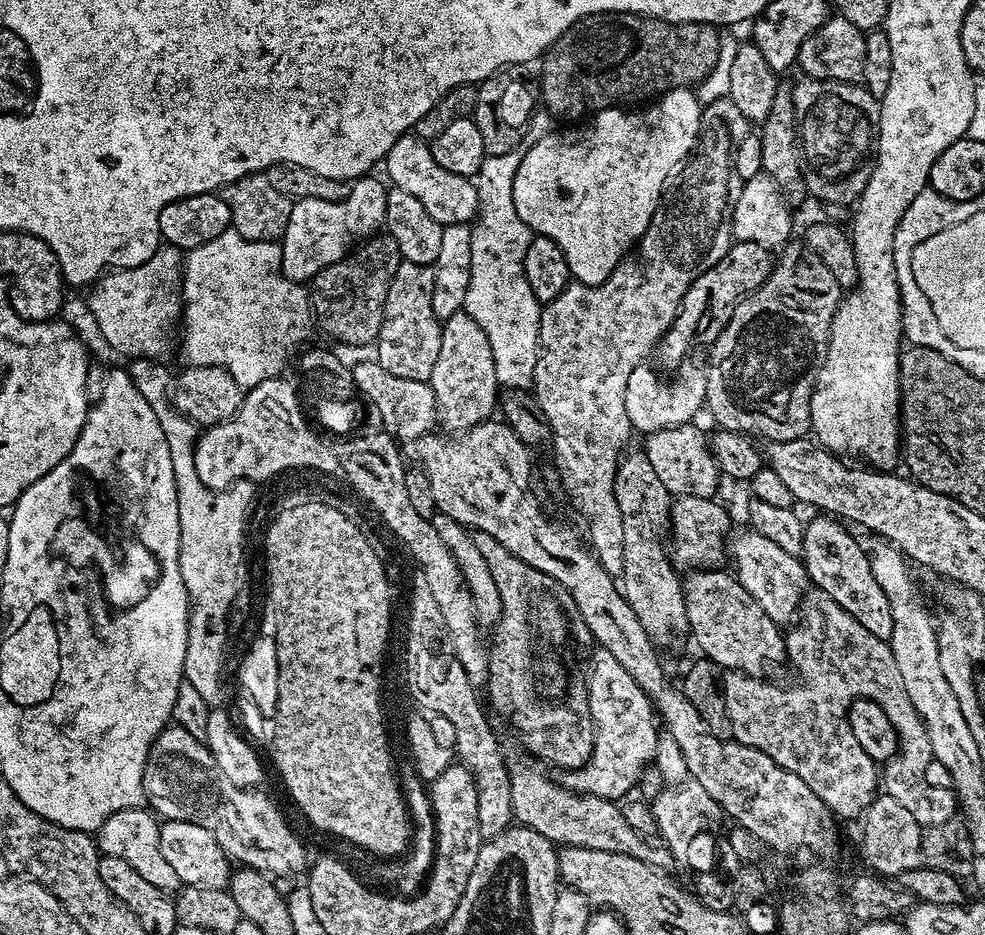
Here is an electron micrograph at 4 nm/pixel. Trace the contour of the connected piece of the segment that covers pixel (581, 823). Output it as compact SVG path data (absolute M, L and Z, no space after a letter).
M528 754L507 757L512 815L525 828L533 828L557 846L606 850L614 854L626 854L661 870L671 869L674 857L663 843L655 842L647 835L640 835L631 828L621 812L619 803L597 796L580 796L566 790L555 779L532 768L533 757Z

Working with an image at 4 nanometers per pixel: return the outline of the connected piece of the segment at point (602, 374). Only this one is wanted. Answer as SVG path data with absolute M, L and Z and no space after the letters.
M722 99L722 100L715 100L714 102L710 102L709 104L703 105L700 109L700 129L698 130L698 138L696 139L696 147L692 150L692 155L688 157L687 160L684 161L683 164L680 165L678 169L678 174L673 175L670 183L665 187L661 197L660 197L660 207L656 209L656 213L654 214L654 218L650 222L650 226L647 230L644 231L644 235L640 237L638 243L635 245L634 251L629 255L627 258L620 261L620 264L613 270L610 274L610 278L606 278L605 280L592 283L592 282L572 282L569 283L567 288L562 290L562 294L558 294L558 298L554 298L553 300L547 301L543 305L542 311L540 313L540 357L538 358L538 362L536 363L536 369L534 370L534 378L532 379L534 385L534 395L536 397L536 405L540 407L541 414L544 415L544 420L548 423L548 431L554 437L554 444L556 440L556 460L560 463L560 472L564 475L564 484L568 487L568 492L572 495L572 500L576 503L576 508L580 511L580 516L584 519L584 524L588 527L588 538L592 542L590 543L590 551L593 556L599 560L600 564L603 568L609 572L611 576L614 578L619 577L624 570L624 543L622 542L622 510L618 510L618 498L614 498L614 478L616 477L616 471L618 470L618 466L620 465L620 457L625 455L626 449L629 447L628 439L631 436L634 436L634 429L632 423L630 422L630 418L626 414L626 381L630 379L630 374L634 371L634 366L638 366L639 364L645 363L649 358L648 355L653 355L654 349L659 345L660 339L664 337L664 335L668 332L668 327L674 322L674 318L677 314L680 313L680 303L682 302L682 298L686 294L686 290L690 290L690 286L696 281L705 270L707 270L710 266L714 266L717 264L720 259L727 254L729 248L732 247L734 243L734 237L732 235L732 215L734 214L734 206L738 202L738 194L740 193L740 185L742 181L738 178L738 170L734 170L734 158L732 157L732 153L735 152L736 146L742 142L742 138L746 138L750 135L750 121L747 120L744 115L742 114L742 110L738 110L738 106L734 106L734 102L730 99Z

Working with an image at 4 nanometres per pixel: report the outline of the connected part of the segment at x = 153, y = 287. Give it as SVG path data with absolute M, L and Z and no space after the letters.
M161 246L142 266L109 270L91 285L88 308L100 336L127 358L159 361L172 348L172 327L182 320L182 252Z

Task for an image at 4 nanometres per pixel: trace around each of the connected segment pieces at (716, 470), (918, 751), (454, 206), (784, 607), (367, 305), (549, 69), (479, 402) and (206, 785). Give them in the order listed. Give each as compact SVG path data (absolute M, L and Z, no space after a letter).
M695 423L682 424L678 428L663 428L657 432L647 433L648 440L642 445L642 451L646 458L650 458L650 466L658 474L662 486L673 498L677 496L693 496L703 500L715 497L716 487L722 481L720 467L710 447L710 440L707 435L696 429Z
M900 708L900 716L889 716L888 719L896 730L899 746L882 768L882 784L884 788L886 786L887 795L901 803L922 828L952 820L958 812L955 793L949 788L929 784L926 778L926 770L934 754L921 716L914 708Z
M405 134L390 146L388 155L382 161L382 168L388 171L387 179L395 187L406 190L406 194L414 194L422 206L439 224L468 224L475 221L480 207L478 206L478 190L475 183L467 176L459 176L444 170L434 160L429 141L421 140L415 134Z
M753 530L738 532L730 540L730 564L732 560L731 567L734 569L736 579L758 602L758 606L762 606L762 610L770 614L775 624L781 626L794 624L799 617L803 599L812 586L803 561L797 556L786 553L762 533Z
M376 234L352 249L338 262L326 266L310 284L310 303L315 319L342 344L371 345L380 336L386 294L401 262L398 242L387 234Z
M599 12L574 22L544 53L538 64L538 96L557 121L580 122L607 108L636 106L675 88L699 86L718 62L720 37L711 24L675 24L633 12Z
M463 310L443 321L440 333L442 350L438 350L438 362L434 362L430 381L436 399L436 415L449 433L459 434L489 419L495 408L497 411L500 383L494 370L494 350L490 350L486 330Z
M169 726L157 734L156 741L150 746L150 754L144 767L144 795L151 811L157 817L165 821L181 820L205 827L217 838L226 855L241 865L255 868L276 878L286 875L288 871L305 871L304 848L300 845L299 838L292 833L291 826L284 821L283 814L276 809L275 802L270 797L263 796L260 790L243 788L230 782L218 768L218 763L205 741L194 737L184 728Z

